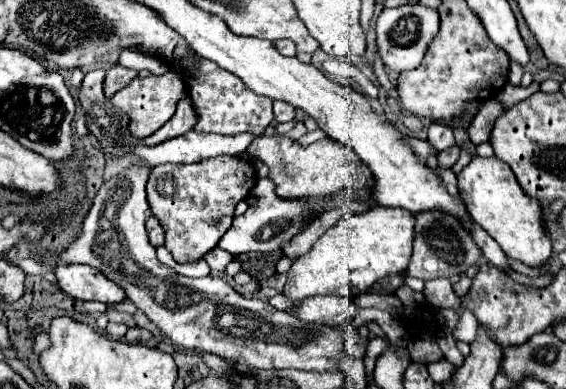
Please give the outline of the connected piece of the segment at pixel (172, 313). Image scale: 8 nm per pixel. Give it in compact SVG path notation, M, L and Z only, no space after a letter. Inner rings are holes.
M128 166L118 176L106 180L102 188L98 190L94 198L92 210L86 214L80 236L62 252L58 252L58 264L88 264L98 268L106 278L110 278L114 284L118 284L130 302L134 302L144 314L176 344L184 348L200 348L202 352L214 352L226 360L236 360L240 366L248 366L250 369L270 370L270 368L296 368L304 372L334 372L338 370L338 364L348 356L346 354L346 336L352 334L352 338L358 342L358 330L352 326L346 326L344 330L336 326L324 326L324 324L308 324L298 318L294 318L288 312L276 310L268 302L260 298L244 298L240 296L232 286L228 286L222 278L204 276L204 278L188 278L182 274L176 274L172 268L166 268L158 262L156 250L148 240L146 234L146 220L150 216L148 200L146 200L146 182L148 182L150 168L148 166Z

